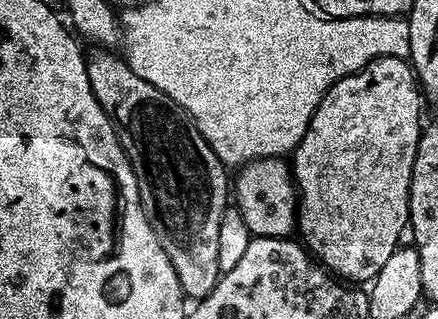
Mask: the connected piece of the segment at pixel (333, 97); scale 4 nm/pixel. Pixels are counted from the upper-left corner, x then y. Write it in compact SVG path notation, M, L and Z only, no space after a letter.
M389 55L381 59L376 59L372 63L367 63L355 75L342 77L342 81L338 81L329 89L326 97L322 97L322 101L318 105L318 109L314 113L314 117L310 121L306 133L302 137L302 141L296 146L296 150L291 152L290 166L292 169L292 178L296 180L296 189L298 192L298 235L301 235L299 238L302 240L303 246L333 276L339 277L341 280L351 281L356 285L367 284L369 281L375 279L378 269L382 269L382 265L386 265L386 260L390 257L390 253L394 253L397 247L401 246L402 239L400 239L400 234L403 231L405 234L408 227L410 177L414 169L414 157L418 149L420 128L422 126L422 118L420 119L420 99L422 100L422 92L416 81L416 73L412 70L411 62L408 59L399 59L398 57L390 57Z

